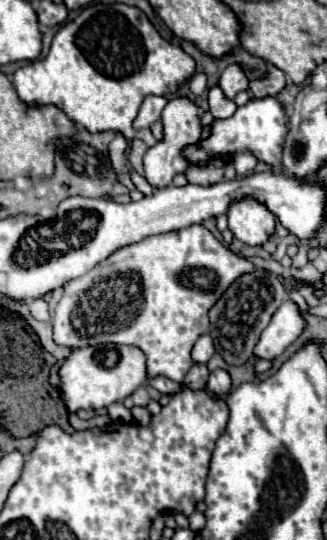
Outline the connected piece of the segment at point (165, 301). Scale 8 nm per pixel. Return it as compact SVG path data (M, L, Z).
M191 224L187 228L181 228L181 230L173 230L173 232L165 232L165 234L155 234L155 236L147 236L143 238L141 242L135 242L135 244L129 244L129 246L123 246L119 248L117 252L113 252L109 258L105 258L103 262L99 262L97 266L93 266L89 272L85 272L83 276L79 278L73 278L65 284L65 292L63 292L63 298L59 300L57 308L55 308L55 314L53 314L53 340L55 344L59 346L67 346L71 350L75 348L85 348L85 346L99 346L99 344L133 344L137 348L141 348L147 356L147 374L149 378L155 378L155 376L165 376L169 380L175 380L175 382L181 382L185 378L185 372L195 364L191 360L191 348L193 344L197 342L199 336L207 334L209 332L209 310L211 306L221 298L221 294L243 274L249 274L249 272L255 272L257 266L253 262L249 262L247 258L243 256L237 256L233 254L227 246L223 246L203 224Z

